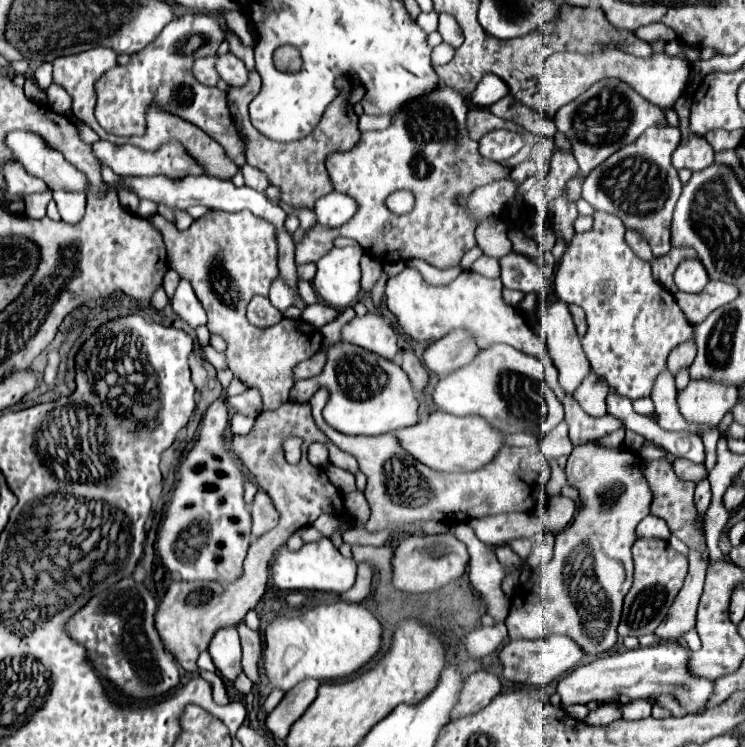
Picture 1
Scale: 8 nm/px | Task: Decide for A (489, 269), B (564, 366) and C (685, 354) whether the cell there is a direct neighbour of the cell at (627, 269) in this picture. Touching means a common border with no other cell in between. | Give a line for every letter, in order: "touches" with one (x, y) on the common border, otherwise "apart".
A: apart
B: touches (584, 353)
C: touches (673, 348)

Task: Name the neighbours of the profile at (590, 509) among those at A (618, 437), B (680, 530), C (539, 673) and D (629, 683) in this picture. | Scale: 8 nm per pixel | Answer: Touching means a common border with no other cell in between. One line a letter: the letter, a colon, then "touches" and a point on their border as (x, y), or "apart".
A: touches (606, 446)
B: touches (648, 484)
C: touches (568, 638)
D: touches (601, 654)

